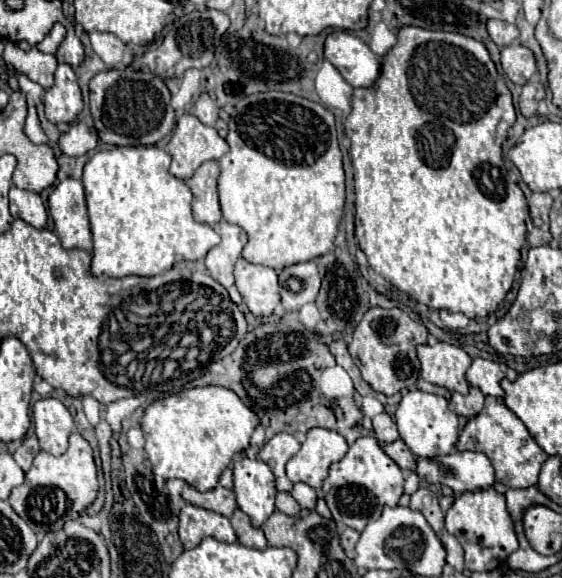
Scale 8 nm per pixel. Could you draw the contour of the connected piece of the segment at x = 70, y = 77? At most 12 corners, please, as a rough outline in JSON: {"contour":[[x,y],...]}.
{"contour":[[58,65],[44,95],[52,123],[72,123],[82,93],[70,65]]}

